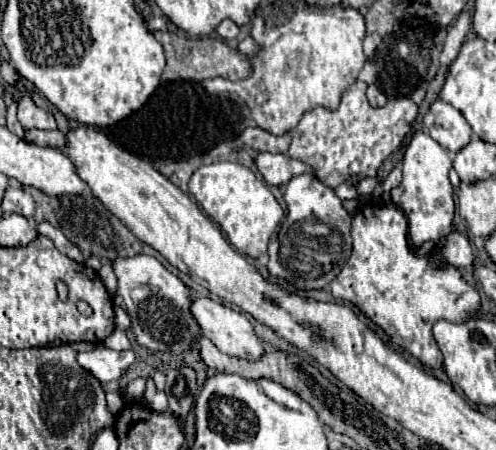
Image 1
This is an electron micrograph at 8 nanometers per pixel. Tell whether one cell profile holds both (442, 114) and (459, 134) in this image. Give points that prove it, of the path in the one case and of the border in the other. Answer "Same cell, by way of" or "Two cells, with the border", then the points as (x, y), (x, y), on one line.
Same cell, by way of (457, 122)

